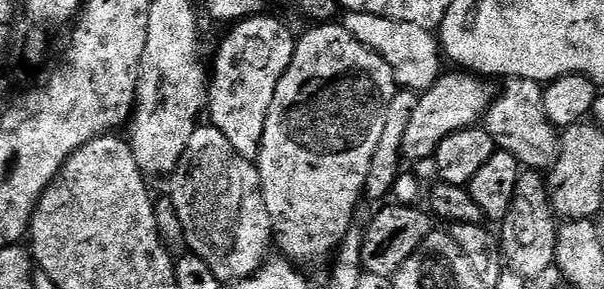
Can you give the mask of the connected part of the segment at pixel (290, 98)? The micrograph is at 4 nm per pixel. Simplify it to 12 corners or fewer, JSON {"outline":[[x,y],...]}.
{"outline":[[342,24],[299,34],[257,169],[296,263],[343,242],[397,93]]}

